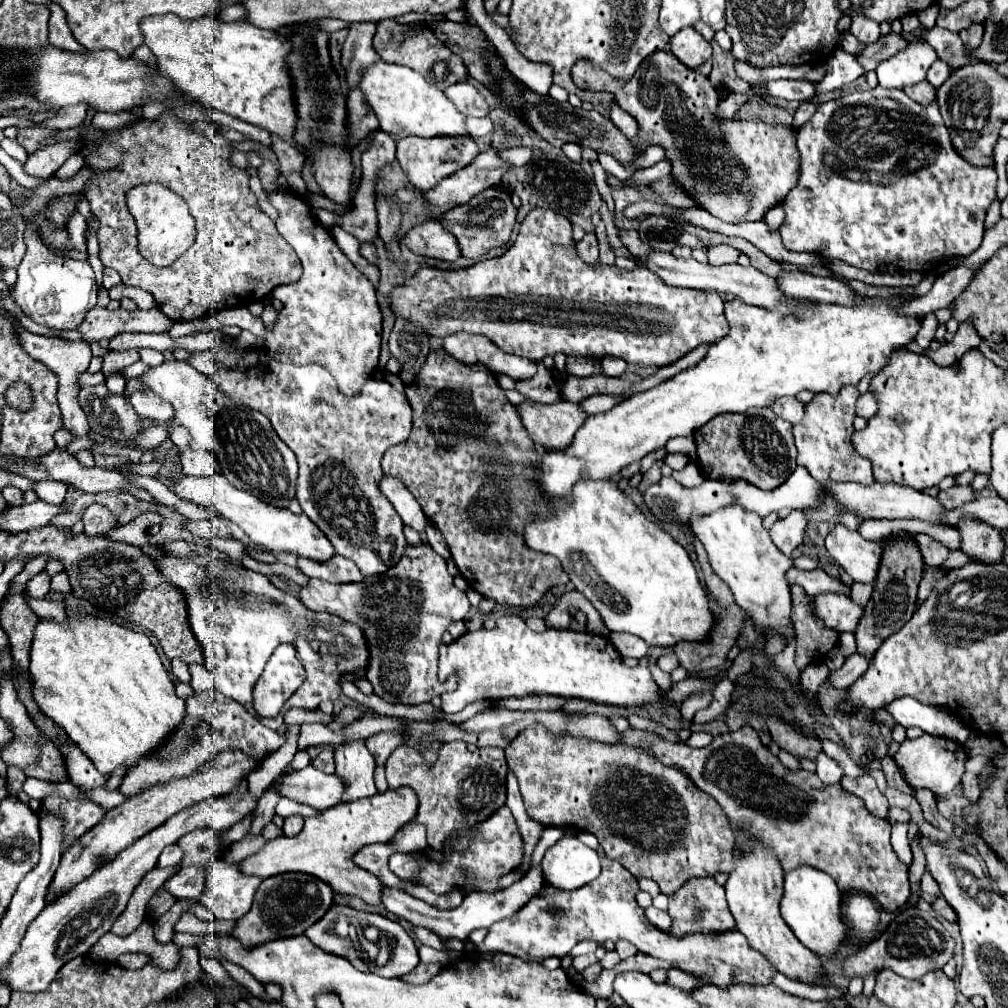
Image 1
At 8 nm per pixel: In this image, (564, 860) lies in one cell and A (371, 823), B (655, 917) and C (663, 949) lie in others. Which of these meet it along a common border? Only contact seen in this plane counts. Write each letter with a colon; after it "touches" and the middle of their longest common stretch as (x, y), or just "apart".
A: apart
B: apart
C: touches (581, 886)

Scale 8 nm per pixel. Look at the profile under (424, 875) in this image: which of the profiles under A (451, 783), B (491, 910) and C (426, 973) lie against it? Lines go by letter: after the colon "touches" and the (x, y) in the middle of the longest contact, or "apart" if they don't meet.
A: touches (470, 827)
B: touches (483, 892)
C: apart

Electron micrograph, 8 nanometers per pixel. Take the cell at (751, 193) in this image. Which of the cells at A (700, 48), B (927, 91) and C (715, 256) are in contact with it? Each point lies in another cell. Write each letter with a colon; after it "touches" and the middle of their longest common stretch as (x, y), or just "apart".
A: touches (681, 62)
B: apart
C: apart

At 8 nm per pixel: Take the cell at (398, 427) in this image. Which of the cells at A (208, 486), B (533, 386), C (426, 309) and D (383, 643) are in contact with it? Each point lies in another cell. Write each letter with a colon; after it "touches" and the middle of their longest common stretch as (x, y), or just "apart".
A: touches (320, 530)
B: apart
C: apart
D: touches (389, 568)

